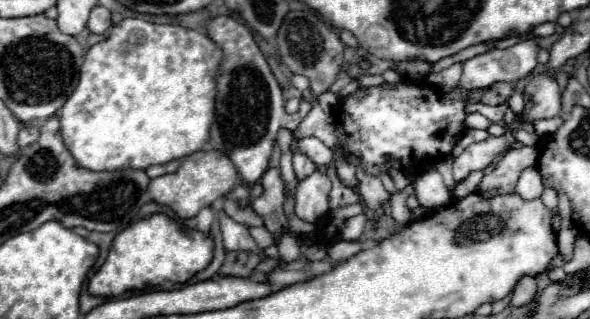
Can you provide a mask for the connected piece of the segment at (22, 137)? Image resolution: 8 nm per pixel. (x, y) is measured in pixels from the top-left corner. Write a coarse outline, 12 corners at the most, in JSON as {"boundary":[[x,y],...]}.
{"boundary":[[22,127],[20,145],[30,145],[38,139],[36,127]]}

